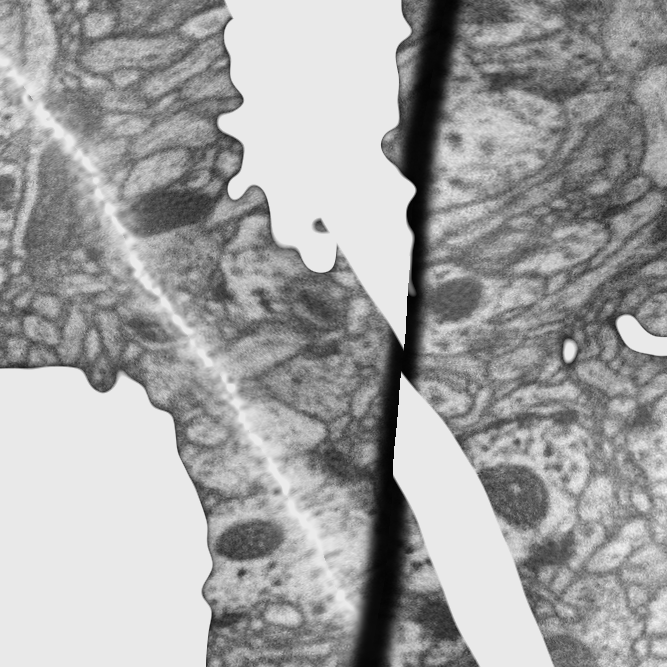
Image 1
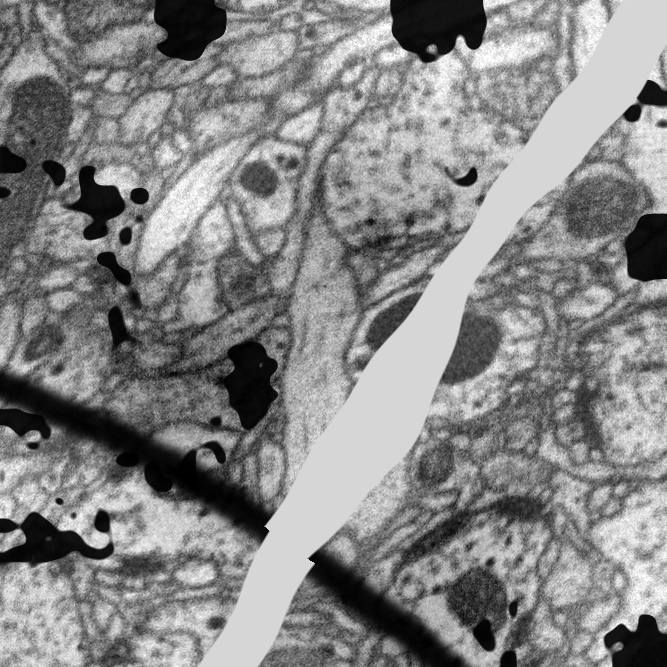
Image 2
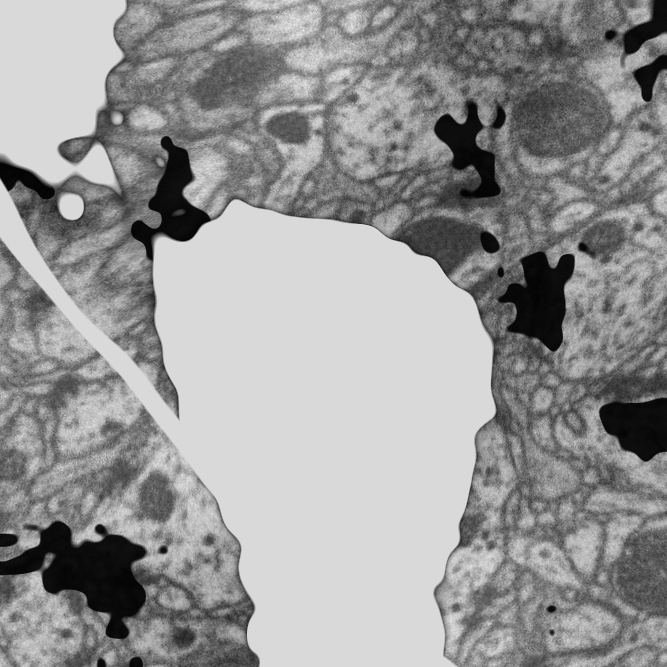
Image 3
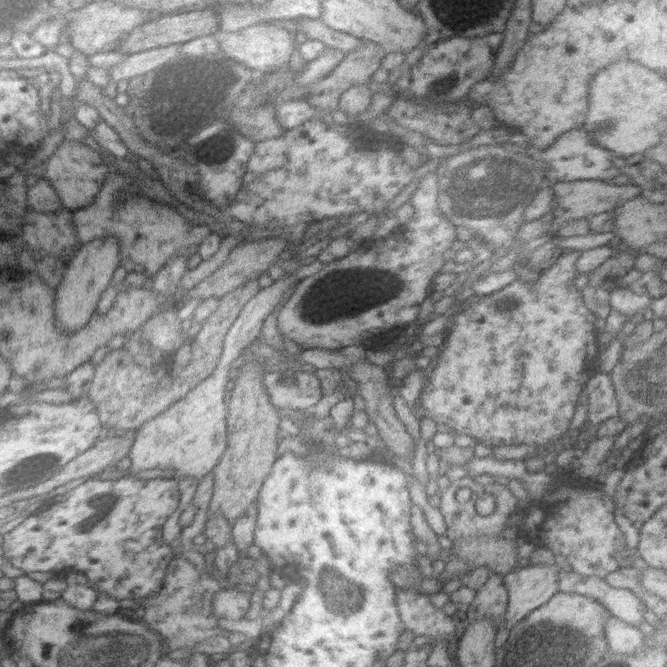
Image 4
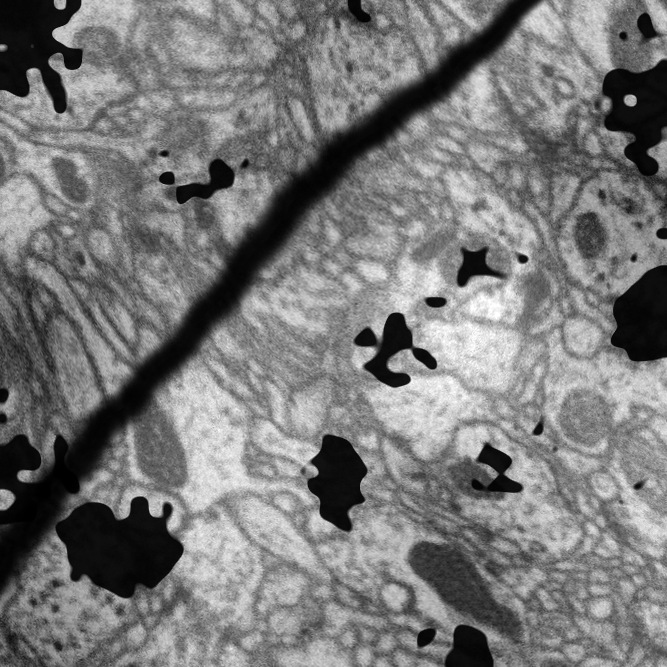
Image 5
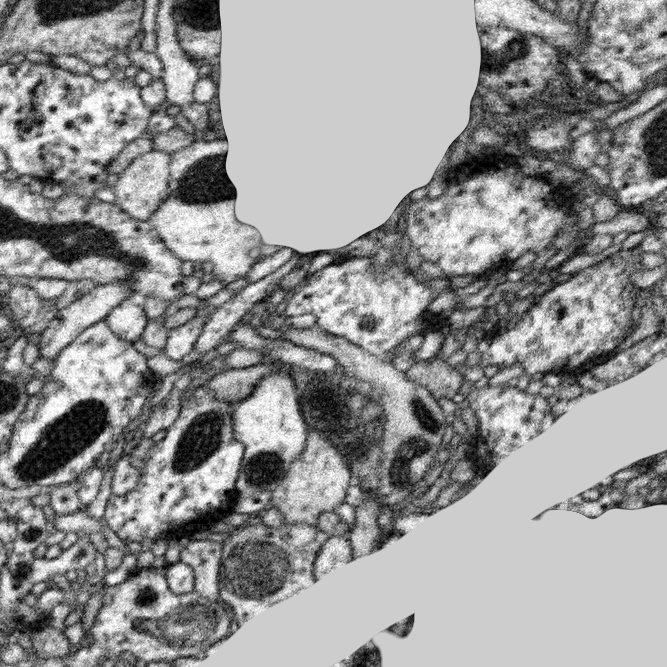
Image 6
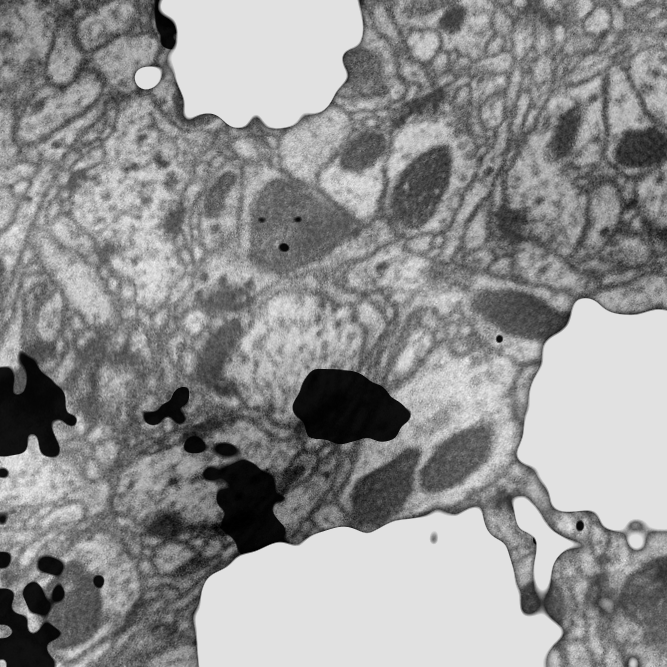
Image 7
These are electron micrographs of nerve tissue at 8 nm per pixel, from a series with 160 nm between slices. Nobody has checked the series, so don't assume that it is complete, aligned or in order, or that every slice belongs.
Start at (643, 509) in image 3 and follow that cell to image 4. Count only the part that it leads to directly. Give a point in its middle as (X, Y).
(622, 604)

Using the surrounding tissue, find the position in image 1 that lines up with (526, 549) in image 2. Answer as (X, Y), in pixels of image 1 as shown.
(552, 458)

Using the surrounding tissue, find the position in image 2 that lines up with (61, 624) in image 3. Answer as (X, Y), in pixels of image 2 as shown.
(51, 610)

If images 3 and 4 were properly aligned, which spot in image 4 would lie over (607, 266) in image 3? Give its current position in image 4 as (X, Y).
(512, 335)

